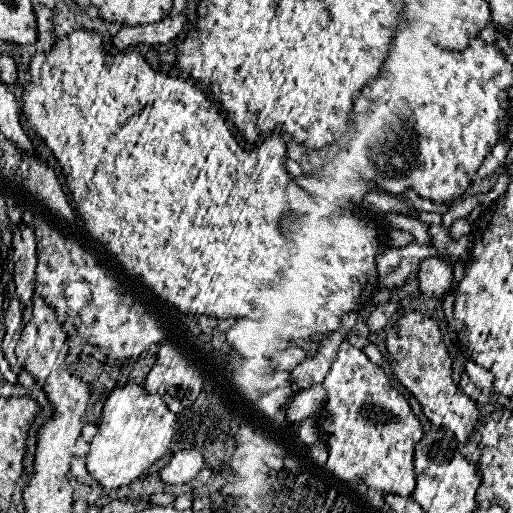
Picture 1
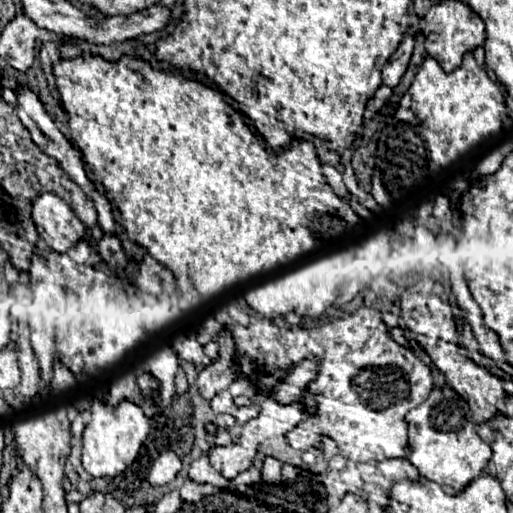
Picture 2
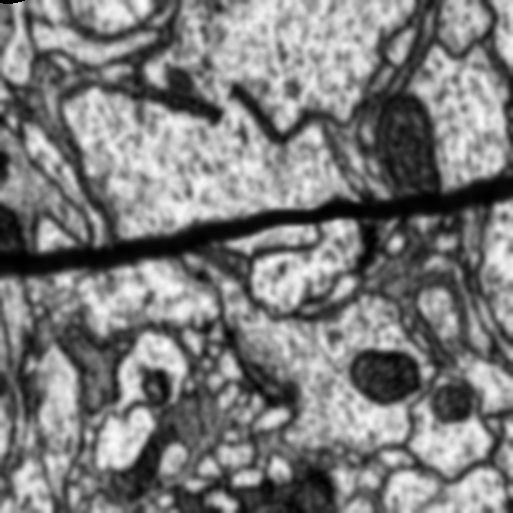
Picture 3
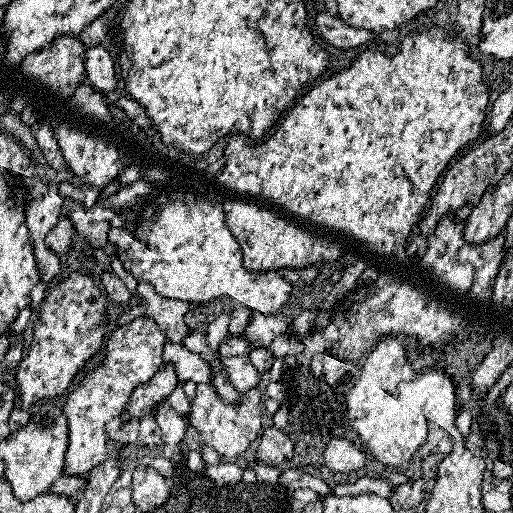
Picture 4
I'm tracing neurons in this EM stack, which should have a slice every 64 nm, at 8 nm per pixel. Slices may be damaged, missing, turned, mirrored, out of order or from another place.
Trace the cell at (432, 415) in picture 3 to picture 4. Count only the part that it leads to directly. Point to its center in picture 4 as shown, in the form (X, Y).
(34, 457)

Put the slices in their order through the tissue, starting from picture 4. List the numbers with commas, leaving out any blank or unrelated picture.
4, 1, 2, 3

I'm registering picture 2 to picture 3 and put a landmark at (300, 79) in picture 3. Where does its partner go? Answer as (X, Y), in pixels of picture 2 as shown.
(293, 99)

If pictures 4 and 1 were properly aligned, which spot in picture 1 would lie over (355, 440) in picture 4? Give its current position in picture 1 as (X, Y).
(167, 451)

